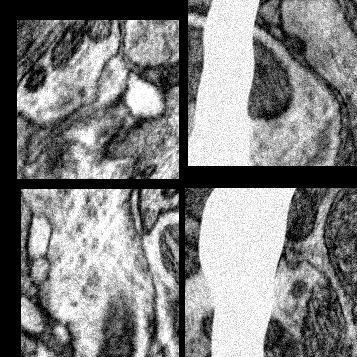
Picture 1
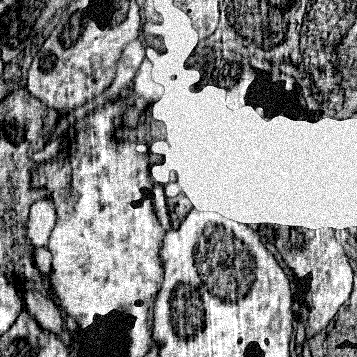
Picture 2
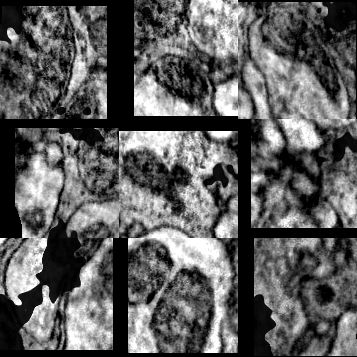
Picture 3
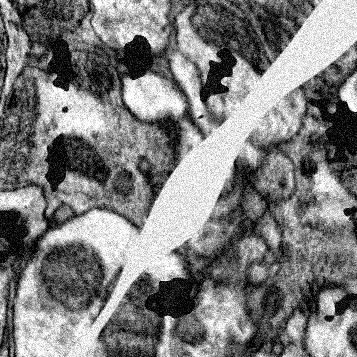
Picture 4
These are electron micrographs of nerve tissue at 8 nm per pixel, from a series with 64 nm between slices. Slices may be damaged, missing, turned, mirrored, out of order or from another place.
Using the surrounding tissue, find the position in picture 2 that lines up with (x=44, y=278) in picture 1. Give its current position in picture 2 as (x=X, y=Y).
(x=50, y=271)

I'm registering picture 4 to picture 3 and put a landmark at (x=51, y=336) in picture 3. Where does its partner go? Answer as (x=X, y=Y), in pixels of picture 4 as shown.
(x=0, y=346)

